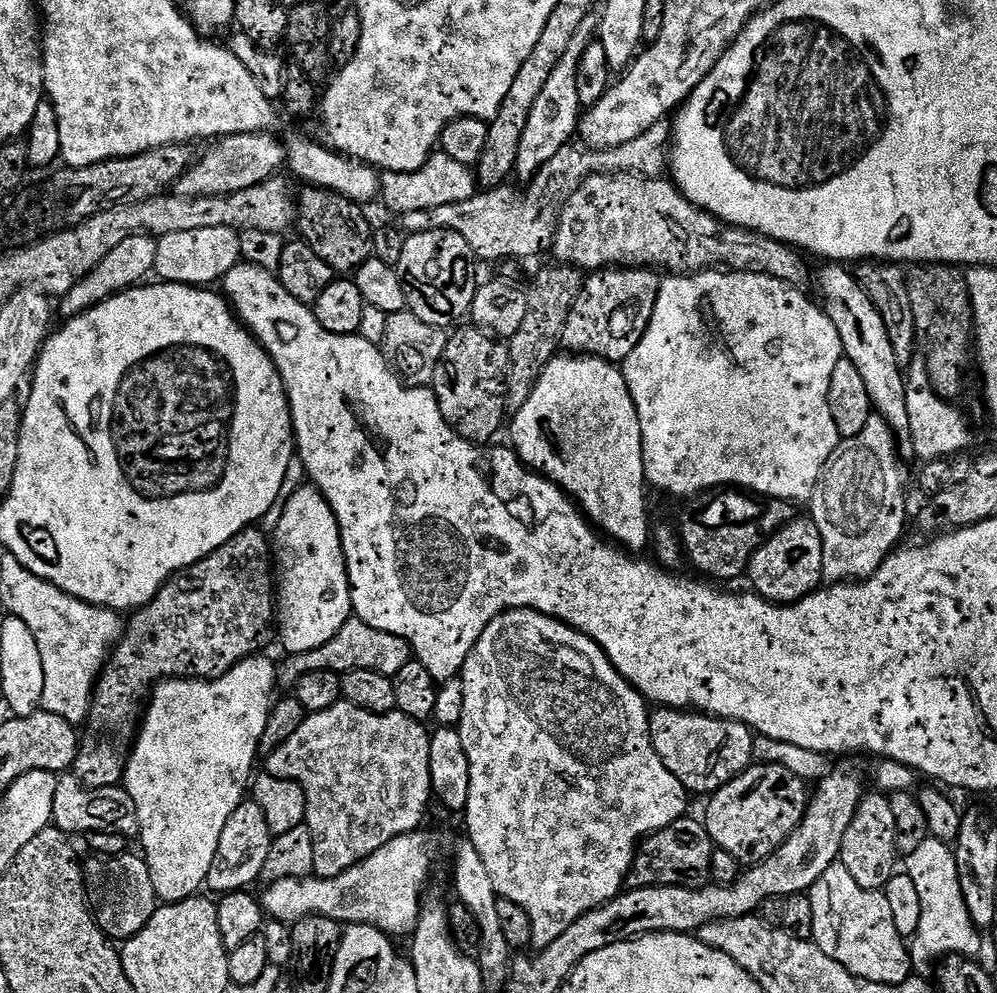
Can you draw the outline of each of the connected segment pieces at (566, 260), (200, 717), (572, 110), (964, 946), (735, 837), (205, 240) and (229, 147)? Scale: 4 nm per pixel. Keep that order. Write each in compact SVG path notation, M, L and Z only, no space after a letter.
M601 172L594 176L587 176L582 182L582 186L578 186L576 193L571 196L564 204L563 208L558 213L556 221L556 233L552 239L551 255L559 263L577 270L583 270L585 273L591 274L601 271L605 268L650 268L653 270L661 270L665 268L665 273L668 274L691 274L694 272L702 272L712 270L719 266L724 270L733 272L749 272L750 274L762 274L770 278L778 278L782 282L786 282L791 288L807 289L807 284L810 284L810 272L808 276L808 264L805 253L801 249L793 248L790 244L783 244L780 240L775 240L769 236L764 236L760 232L752 232L749 228L736 228L732 224L721 223L715 216L709 215L708 212L703 212L698 205L692 204L680 193L680 189L675 183L668 178L649 178L647 176L637 176L635 172Z
M257 654L241 660L235 664L224 676L218 676L215 680L198 680L195 678L169 678L153 687L150 692L152 701L148 704L148 713L144 716L144 725L139 725L138 735L135 737L136 745L130 748L130 755L126 760L124 769L123 787L127 788L132 805L136 808L136 817L140 823L140 835L138 843L144 847L143 855L148 861L150 878L154 882L154 890L157 897L164 902L175 902L178 900L187 900L188 897L197 895L205 887L210 866L214 862L214 854L218 850L218 842L230 814L245 799L246 789L253 779L252 763L258 760L260 750L260 739L262 730L266 730L268 714L272 711L274 695L272 696L272 686L278 682L277 665L272 665L267 660L267 655Z
M595 19L584 20L578 30L574 33L574 38L570 41L570 46L566 49L554 68L550 78L546 81L546 86L542 87L542 92L534 102L533 109L530 110L529 121L526 122L525 132L521 134L521 144L518 146L517 160L514 163L514 172L518 177L531 178L535 176L537 170L543 166L558 150L565 148L568 143L577 135L578 125L582 115L582 105L578 98L578 66L584 59L584 51L588 45L593 43L598 32L598 24Z
M930 838L906 858L908 876L920 903L920 921L916 924L916 941L911 941L910 955L913 969L924 974L933 967L932 960L949 956L979 957L981 929L970 918L966 902L962 898L962 886L958 882L958 866L955 851L947 843Z
M759 762L737 774L730 783L711 793L708 813L702 823L712 836L713 845L729 852L736 860L759 862L774 854L808 813L810 788L798 774L790 774L786 766Z
M222 226L161 236L157 239L155 275L165 284L215 285L212 284L215 280L216 283L223 281L224 276L241 263L240 236L237 229Z
M243 132L237 136L223 137L213 144L216 145L201 160L199 157L178 181L179 195L220 196L223 192L246 190L264 180L271 180L286 164L285 145L276 144L272 134Z

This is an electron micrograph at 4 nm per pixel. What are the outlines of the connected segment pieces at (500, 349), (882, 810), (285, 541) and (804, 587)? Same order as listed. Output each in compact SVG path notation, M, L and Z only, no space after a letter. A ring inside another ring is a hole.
M457 327L449 335L448 345L440 359L438 375L434 380L434 391L448 426L462 439L470 440L477 446L484 446L489 443L487 440L506 424L504 395L506 398L510 392L508 346L478 327L467 327Z
M884 794L865 795L860 801L858 810L846 826L846 834L842 838L839 863L850 870L854 882L866 890L875 892L887 889L887 884L892 880L892 871L896 868L898 853L894 842L894 813L890 811L888 796Z
M314 486L300 488L292 497L284 500L281 521L270 540L274 553L274 568L280 571L278 595L275 597L274 620L278 625L278 640L284 643L285 653L309 652L322 646L353 615L352 587L348 584L348 567L344 561L344 547L340 527L330 502Z
M793 518L761 543L750 558L746 580L757 596L774 604L795 604L796 601L817 591L824 580L822 570L822 534L811 518Z

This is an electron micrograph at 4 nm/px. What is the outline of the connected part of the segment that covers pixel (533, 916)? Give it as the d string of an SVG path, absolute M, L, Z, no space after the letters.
M516 608L512 611L501 612L488 623L486 630L478 638L478 642L472 647L472 652L466 658L462 669L462 679L464 682L464 705L462 706L461 720L458 725L458 731L462 738L462 746L466 746L466 758L470 762L470 798L468 806L464 809L463 819L468 819L468 827L466 828L467 839L476 836L474 846L478 850L478 854L482 854L482 863L486 865L486 871L490 874L490 882L494 882L494 890L497 897L501 901L509 900L512 904L517 904L522 911L528 915L528 928L532 931L532 948L539 950L550 946L550 942L554 942L554 938L562 938L564 933L572 923L578 918L582 918L582 914L586 914L595 908L601 908L608 901L613 900L615 896L620 895L626 884L626 877L630 869L632 869L632 858L636 855L636 849L641 840L646 836L652 835L653 832L662 830L666 826L670 826L678 819L685 815L684 812L688 808L688 800L690 793L684 789L682 782L678 782L678 778L674 778L674 774L670 774L670 770L666 770L666 766L662 762L662 758L658 758L658 754L652 745L652 739L648 733L648 717L650 715L649 705L643 696L632 687L630 681L622 678L622 674L610 662L607 654L600 649L598 645L586 634L582 634L578 630L574 630L569 624L564 624L560 620L550 618L541 612L535 612L529 608Z

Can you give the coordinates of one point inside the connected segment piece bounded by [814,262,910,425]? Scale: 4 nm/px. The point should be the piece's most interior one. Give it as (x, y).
(863, 339)

